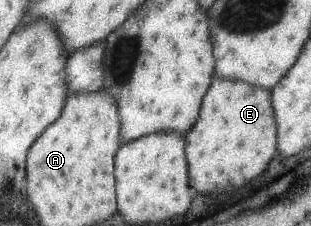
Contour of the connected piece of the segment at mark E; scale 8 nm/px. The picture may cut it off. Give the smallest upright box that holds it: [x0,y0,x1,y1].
[185,80,277,192]

